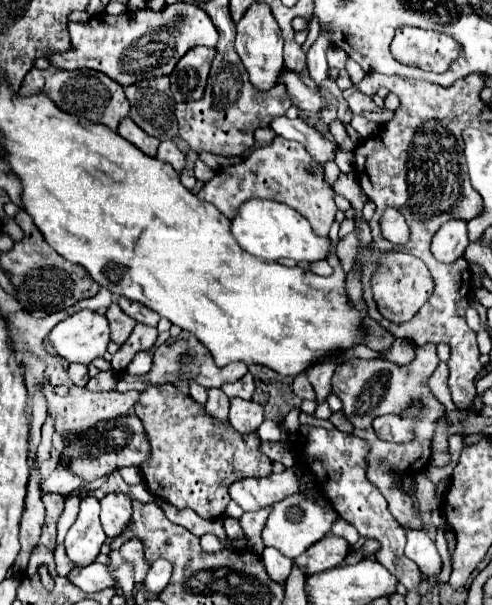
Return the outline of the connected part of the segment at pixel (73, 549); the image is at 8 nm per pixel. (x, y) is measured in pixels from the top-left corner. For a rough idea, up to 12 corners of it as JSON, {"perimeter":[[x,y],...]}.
{"perimeter":[[84,496],[64,540],[78,568],[94,564],[106,540],[98,500]]}

